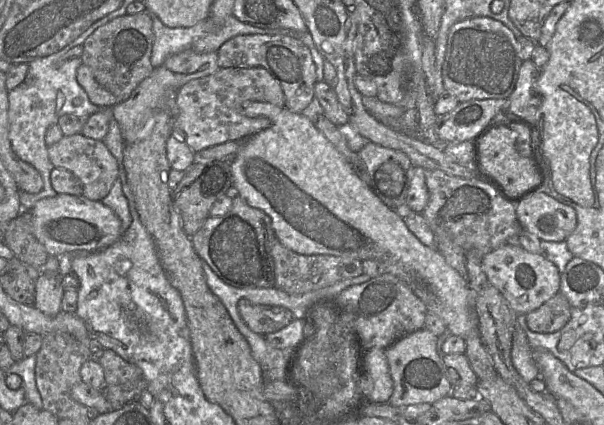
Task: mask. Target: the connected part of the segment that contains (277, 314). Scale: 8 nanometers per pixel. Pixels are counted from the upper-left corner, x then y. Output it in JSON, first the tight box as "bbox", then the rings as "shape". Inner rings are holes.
{"bbox":[237,299,296,335],"shape":[[[241,299],[237,308],[245,324],[261,335],[276,332],[296,319],[287,308],[255,304],[247,299]]]}

